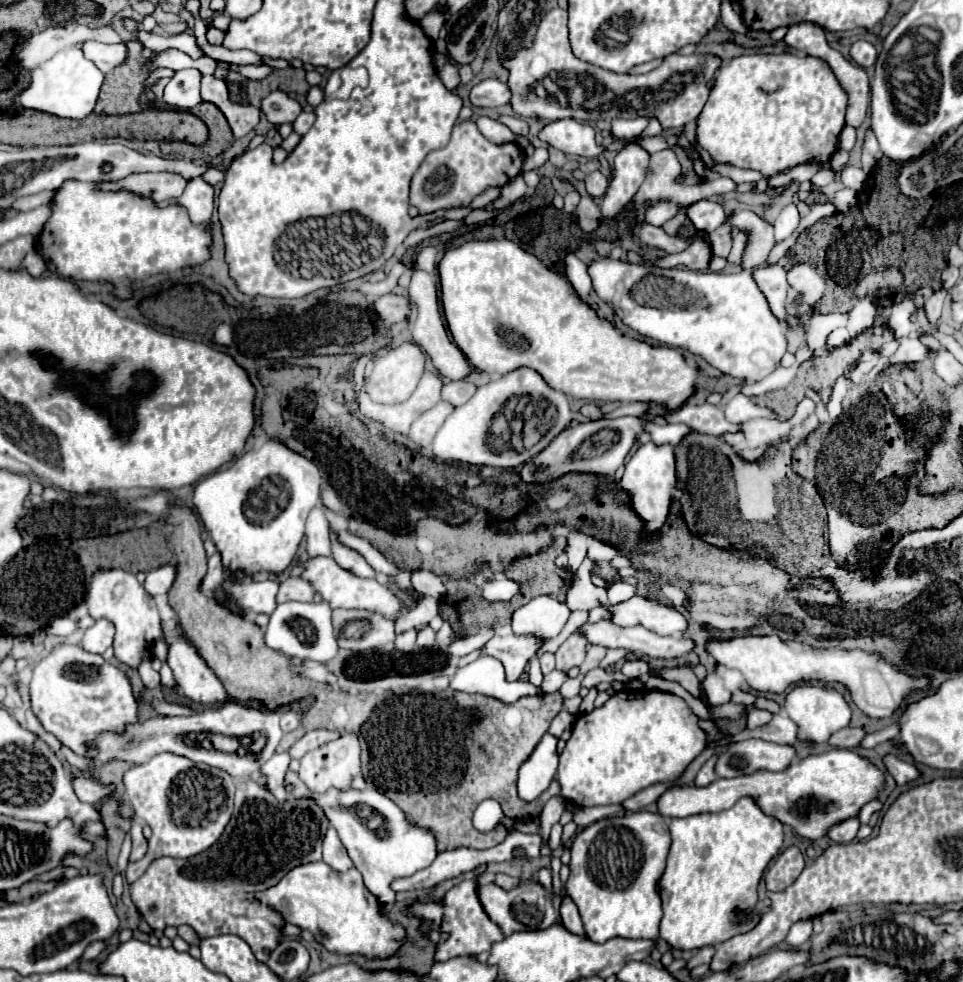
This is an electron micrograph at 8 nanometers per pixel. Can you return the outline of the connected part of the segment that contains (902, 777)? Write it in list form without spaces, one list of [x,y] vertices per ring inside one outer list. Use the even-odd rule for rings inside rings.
[[[888,755],[888,757],[884,759],[884,763],[886,763],[888,773],[896,779],[898,785],[906,785],[906,783],[916,781],[916,779],[920,777],[920,771],[918,771],[914,765],[900,761],[896,755]]]

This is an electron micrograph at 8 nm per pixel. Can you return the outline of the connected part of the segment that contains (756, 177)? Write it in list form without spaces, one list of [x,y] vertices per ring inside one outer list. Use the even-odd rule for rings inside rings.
[[[717,164],[713,168],[713,171],[719,173],[723,177],[729,177],[736,184],[742,184],[746,182],[757,183],[763,178],[763,175],[758,171],[740,169],[735,166],[727,166],[724,164]]]

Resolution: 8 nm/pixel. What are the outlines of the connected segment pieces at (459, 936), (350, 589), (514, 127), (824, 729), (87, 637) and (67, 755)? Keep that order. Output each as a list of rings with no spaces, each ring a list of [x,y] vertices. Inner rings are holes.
[[[466,879],[460,881],[458,885],[454,885],[446,895],[442,903],[416,903],[410,913],[428,921],[434,921],[440,917],[440,911],[444,913],[442,919],[442,929],[450,933],[450,937],[446,941],[440,941],[438,945],[438,953],[436,959],[438,961],[446,961],[448,957],[462,957],[462,955],[480,955],[486,953],[490,949],[492,943],[502,941],[504,935],[500,933],[500,927],[486,915],[484,907],[480,905],[478,899],[478,881],[476,879]]]
[[[332,557],[304,559],[300,577],[306,579],[332,609],[336,609],[336,607],[342,607],[342,609],[368,609],[368,611],[384,613],[384,617],[392,617],[392,619],[402,617],[404,611],[406,611],[406,607],[400,603],[400,599],[396,595],[390,593],[388,587],[380,585],[374,579],[362,579],[362,577],[356,577],[354,573],[348,573],[346,569],[340,569],[336,565],[336,561],[332,561]]]
[[[501,116],[498,121],[506,125],[514,133],[516,141],[520,141],[522,137],[528,135],[528,123],[524,119],[520,119],[520,117]]]
[[[798,685],[798,687],[794,687],[786,695],[784,711],[798,725],[798,739],[800,741],[810,741],[814,745],[828,743],[830,735],[848,727],[850,715],[852,715],[844,697],[838,691],[830,689],[828,685]]]
[[[96,621],[90,629],[84,631],[82,639],[82,649],[88,653],[104,653],[112,645],[114,629],[110,621]]]
[[[60,747],[60,753],[64,755],[64,759],[66,759],[72,767],[78,767],[78,769],[86,769],[86,767],[90,767],[90,765],[86,763],[86,759],[82,759],[80,755],[76,755],[76,753],[70,751],[68,747]]]

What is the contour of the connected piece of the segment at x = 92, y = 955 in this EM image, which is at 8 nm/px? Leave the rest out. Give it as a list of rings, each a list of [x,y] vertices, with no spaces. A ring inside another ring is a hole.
[[[94,941],[94,943],[90,943],[90,945],[86,947],[86,951],[84,951],[82,958],[87,961],[95,962],[104,949],[106,949],[106,943]]]

